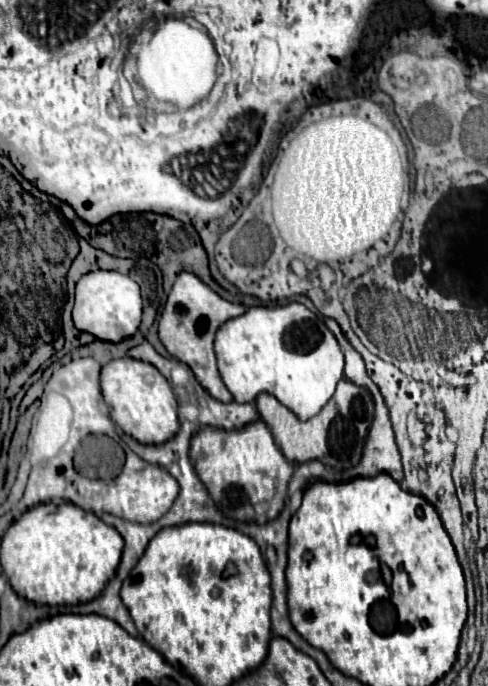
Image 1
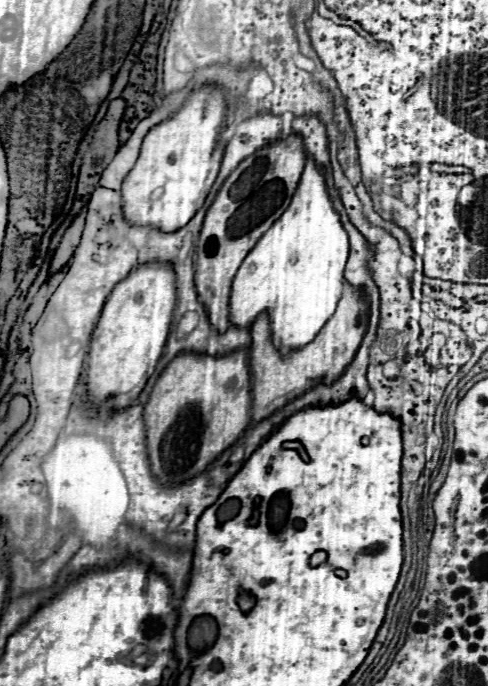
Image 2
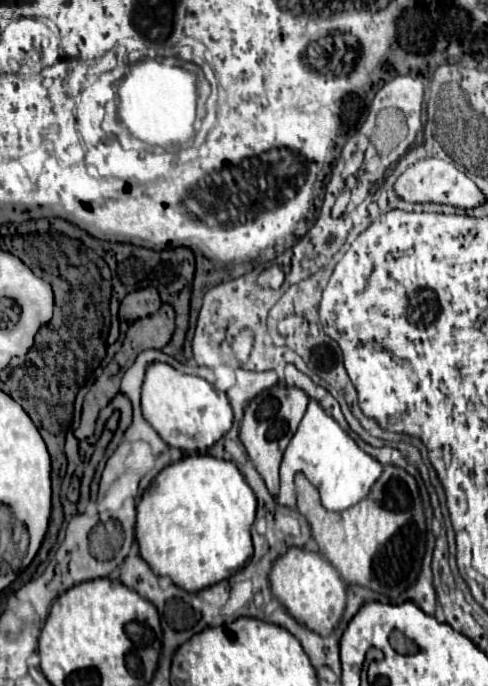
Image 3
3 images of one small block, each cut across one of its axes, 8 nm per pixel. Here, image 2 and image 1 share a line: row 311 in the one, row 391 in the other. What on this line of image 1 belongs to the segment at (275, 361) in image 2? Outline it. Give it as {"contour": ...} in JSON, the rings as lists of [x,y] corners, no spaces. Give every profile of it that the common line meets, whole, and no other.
{"contour":[[[340,380],[332,400],[320,410],[320,414],[306,422],[300,422],[272,394],[260,394],[254,404],[260,414],[260,420],[266,422],[276,446],[282,450],[288,462],[304,464],[310,460],[320,460],[324,466],[330,466],[338,472],[350,470],[360,464],[364,442],[374,420],[374,400],[366,388],[356,386],[350,380]]]}

